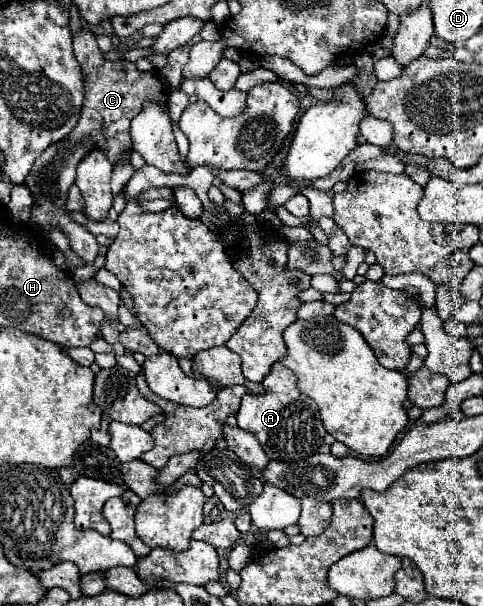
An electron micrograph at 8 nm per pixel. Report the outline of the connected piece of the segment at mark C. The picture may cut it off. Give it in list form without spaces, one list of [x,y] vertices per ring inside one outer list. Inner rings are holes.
[[[81,27],[73,35],[73,51],[85,77],[85,101],[81,109],[81,119],[67,139],[47,147],[43,155],[39,155],[39,159],[35,161],[35,165],[31,167],[25,179],[25,185],[37,197],[37,203],[31,207],[33,209],[31,223],[45,229],[59,225],[67,233],[71,241],[71,249],[83,259],[85,265],[91,265],[101,251],[95,241],[95,235],[91,235],[85,227],[73,223],[65,211],[65,197],[69,187],[75,181],[75,167],[93,147],[103,147],[107,155],[111,157],[111,163],[115,163],[117,155],[123,149],[131,147],[129,125],[131,125],[131,119],[141,111],[143,101],[145,99],[167,101],[167,89],[163,89],[157,73],[141,73],[131,61],[111,63],[103,59],[103,53],[97,47],[95,33],[89,27]]]

